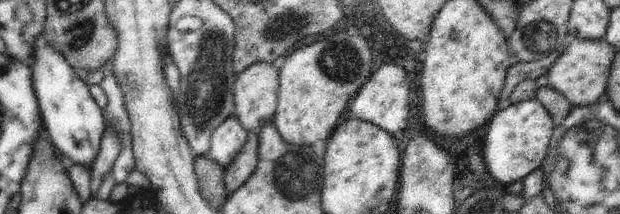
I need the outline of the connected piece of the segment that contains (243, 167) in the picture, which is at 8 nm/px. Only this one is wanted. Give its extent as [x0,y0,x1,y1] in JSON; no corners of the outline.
[225,130,259,196]

